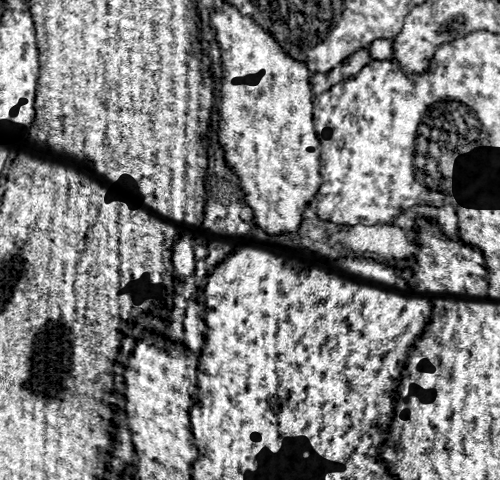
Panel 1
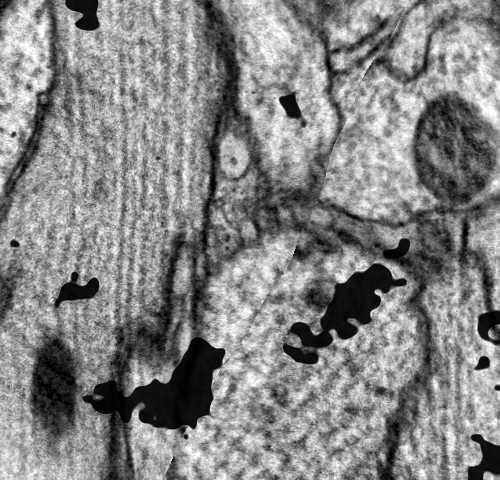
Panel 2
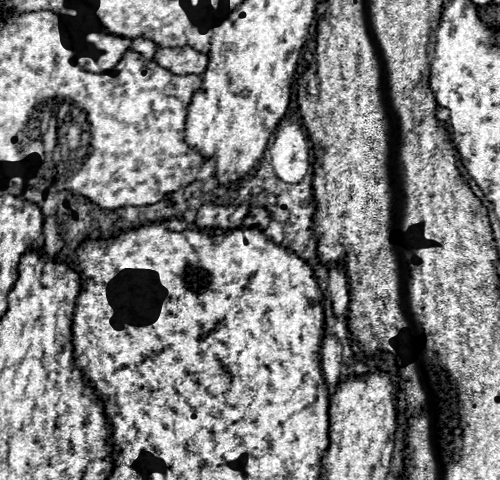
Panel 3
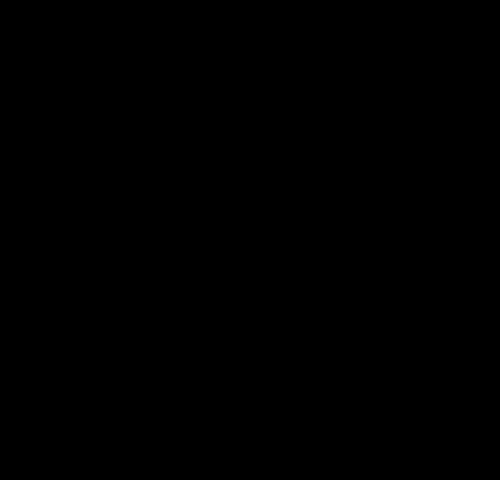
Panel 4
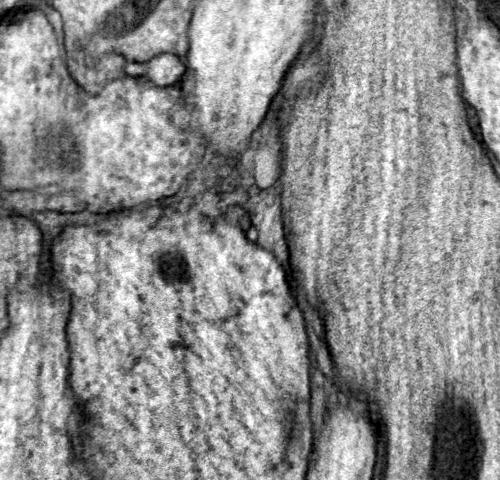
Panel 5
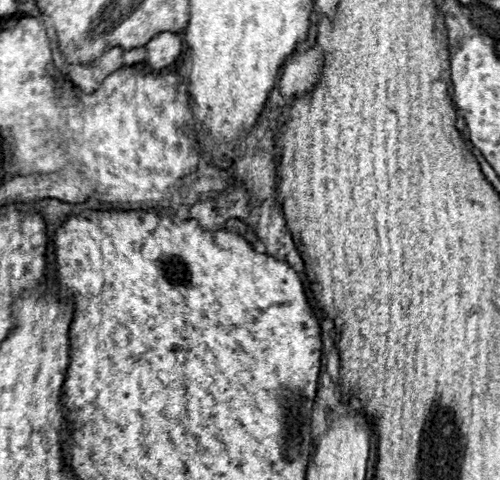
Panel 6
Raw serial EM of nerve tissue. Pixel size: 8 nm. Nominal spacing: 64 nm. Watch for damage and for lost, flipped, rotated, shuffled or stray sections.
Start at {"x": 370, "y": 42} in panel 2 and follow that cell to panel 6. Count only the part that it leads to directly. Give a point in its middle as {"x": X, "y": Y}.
{"x": 163, "y": 48}

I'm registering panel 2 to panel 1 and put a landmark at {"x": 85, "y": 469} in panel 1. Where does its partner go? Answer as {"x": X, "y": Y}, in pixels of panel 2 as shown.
{"x": 91, "y": 475}

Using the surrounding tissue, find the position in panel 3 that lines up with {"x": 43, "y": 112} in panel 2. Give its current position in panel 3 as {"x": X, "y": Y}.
{"x": 445, "y": 127}

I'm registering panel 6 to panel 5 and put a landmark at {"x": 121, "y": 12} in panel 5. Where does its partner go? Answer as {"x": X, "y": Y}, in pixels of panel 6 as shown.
{"x": 118, "y": 2}

